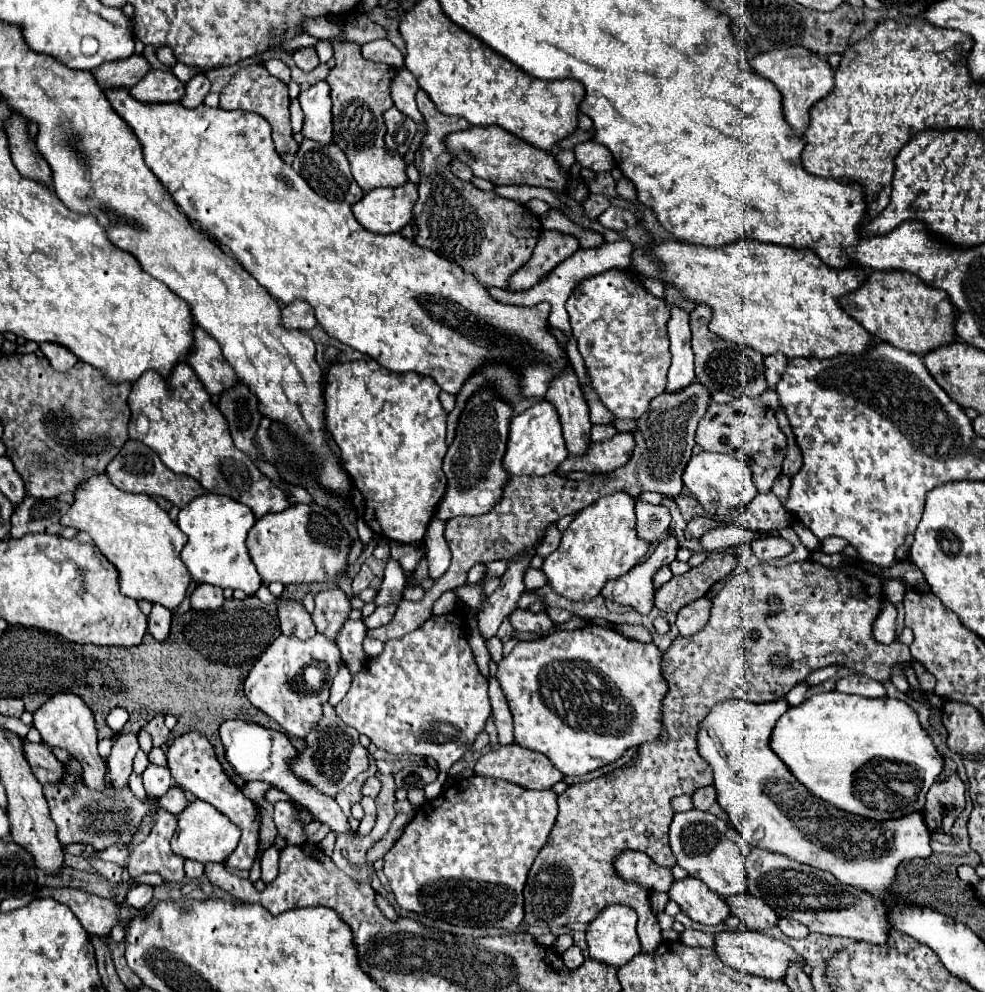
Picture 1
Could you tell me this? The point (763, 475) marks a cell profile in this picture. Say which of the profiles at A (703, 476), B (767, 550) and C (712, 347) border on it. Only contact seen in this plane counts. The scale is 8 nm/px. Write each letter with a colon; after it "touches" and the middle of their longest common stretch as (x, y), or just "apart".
A: touches (738, 460)
B: apart
C: touches (742, 396)

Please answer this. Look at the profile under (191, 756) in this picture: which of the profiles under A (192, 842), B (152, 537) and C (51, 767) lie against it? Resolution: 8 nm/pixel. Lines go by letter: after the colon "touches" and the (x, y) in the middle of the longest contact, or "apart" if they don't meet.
A: touches (229, 819)
B: apart
C: apart

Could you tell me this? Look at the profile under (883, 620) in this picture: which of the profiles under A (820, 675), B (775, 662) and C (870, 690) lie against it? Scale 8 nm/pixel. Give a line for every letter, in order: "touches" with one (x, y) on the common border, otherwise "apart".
A: apart
B: touches (873, 624)
C: apart

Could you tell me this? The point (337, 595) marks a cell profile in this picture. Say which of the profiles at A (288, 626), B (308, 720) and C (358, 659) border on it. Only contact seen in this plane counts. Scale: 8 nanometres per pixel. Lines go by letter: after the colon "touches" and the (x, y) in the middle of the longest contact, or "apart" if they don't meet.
A: touches (314, 623)
B: touches (325, 636)
C: touches (340, 628)

